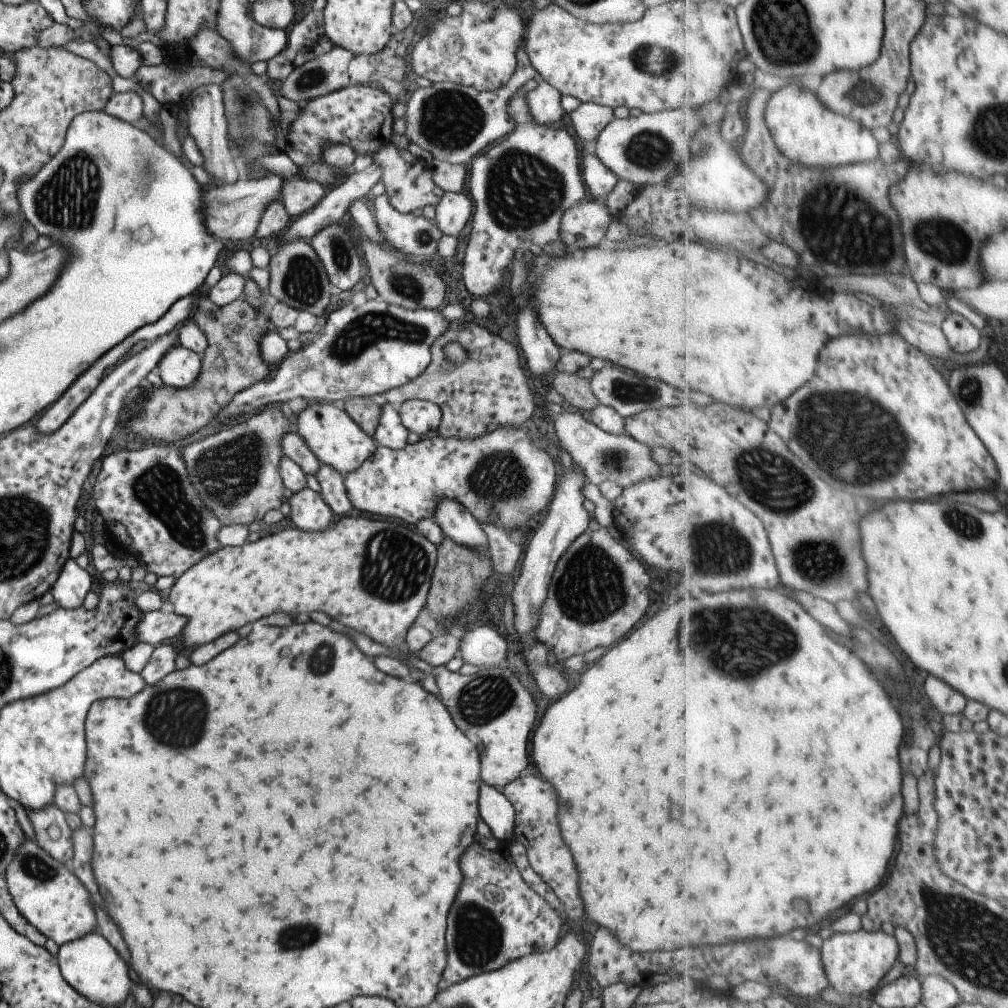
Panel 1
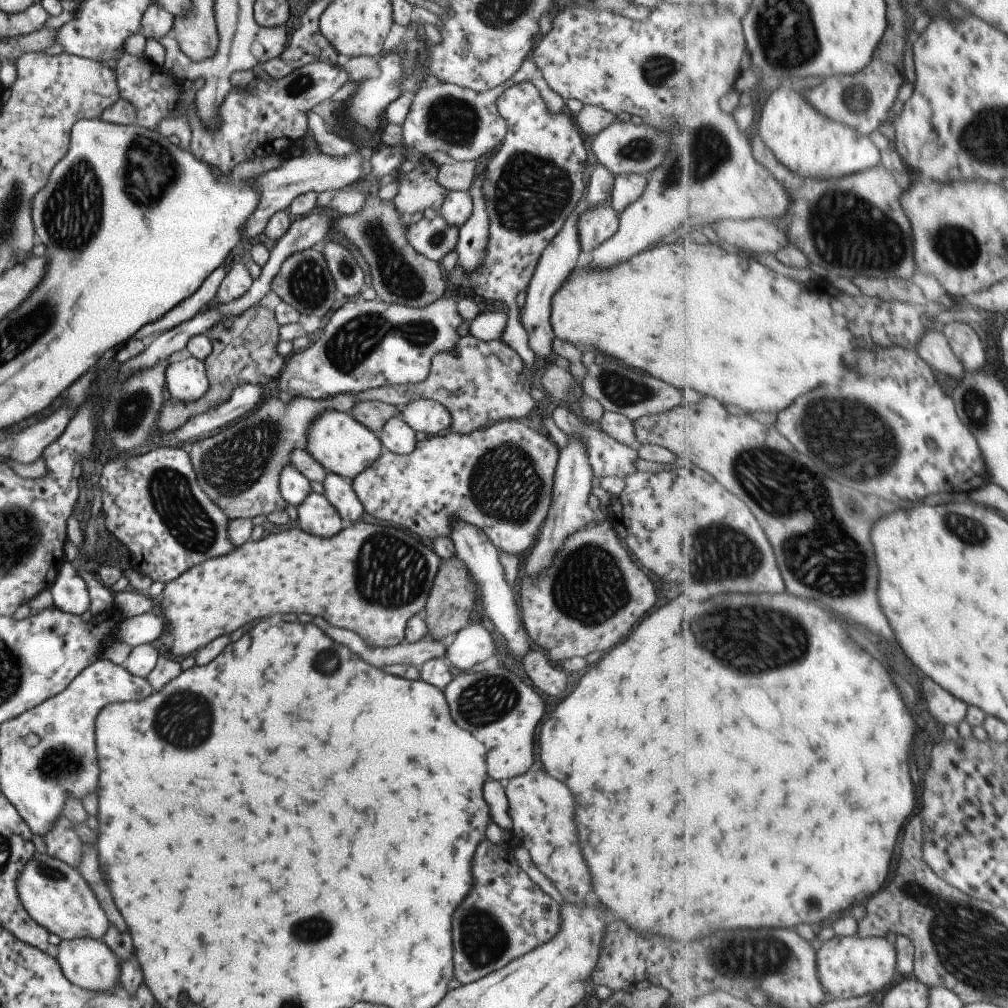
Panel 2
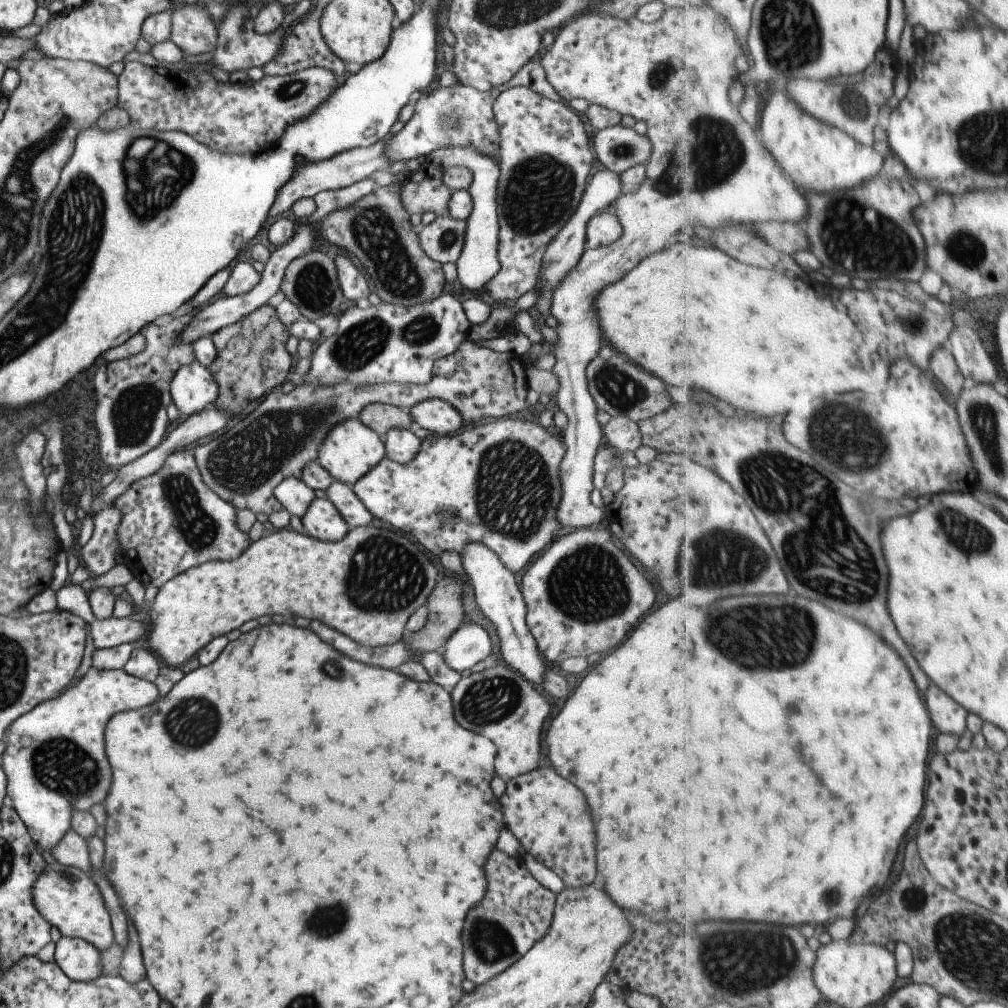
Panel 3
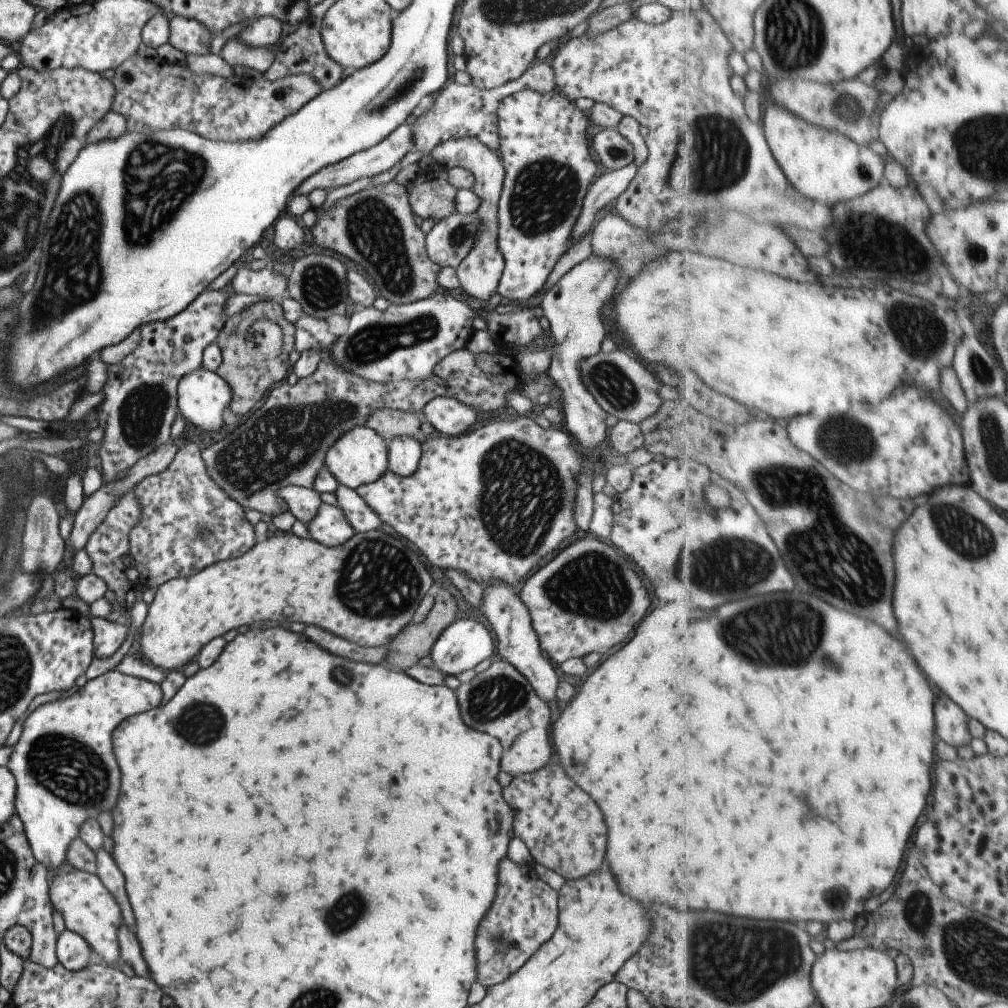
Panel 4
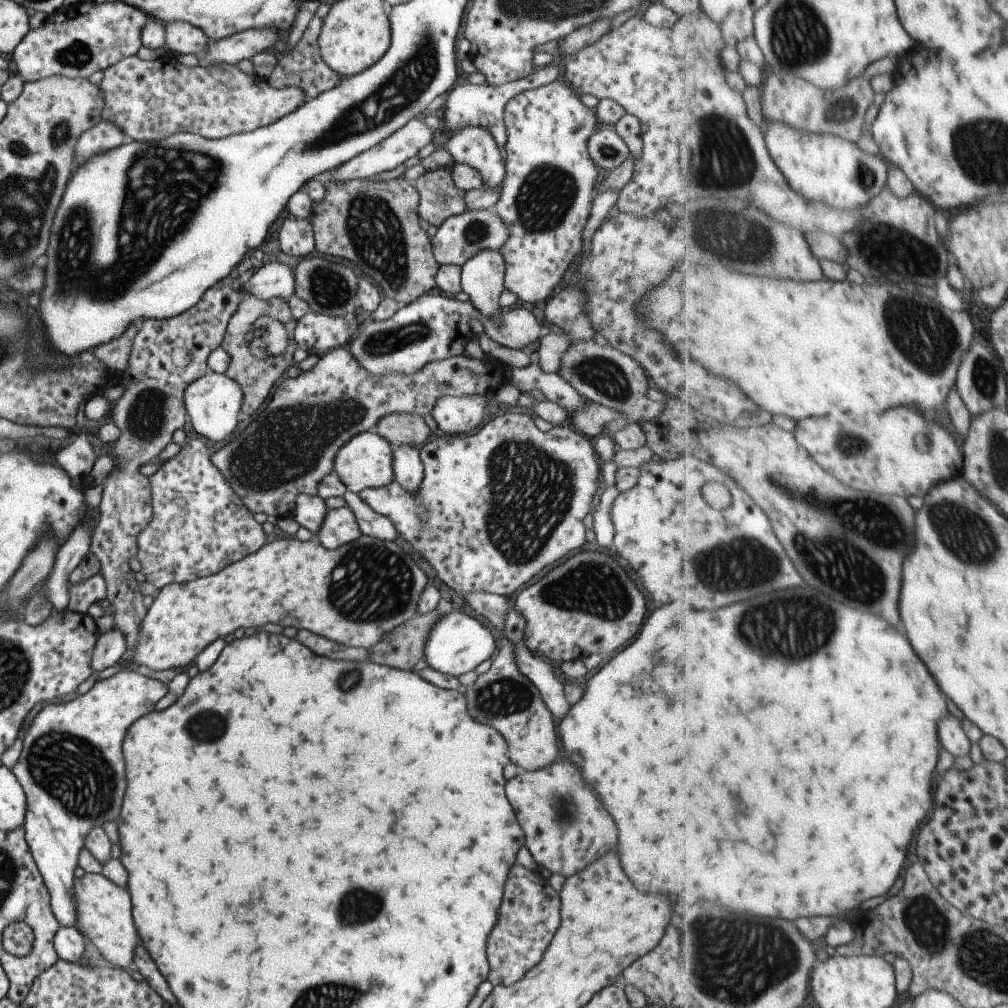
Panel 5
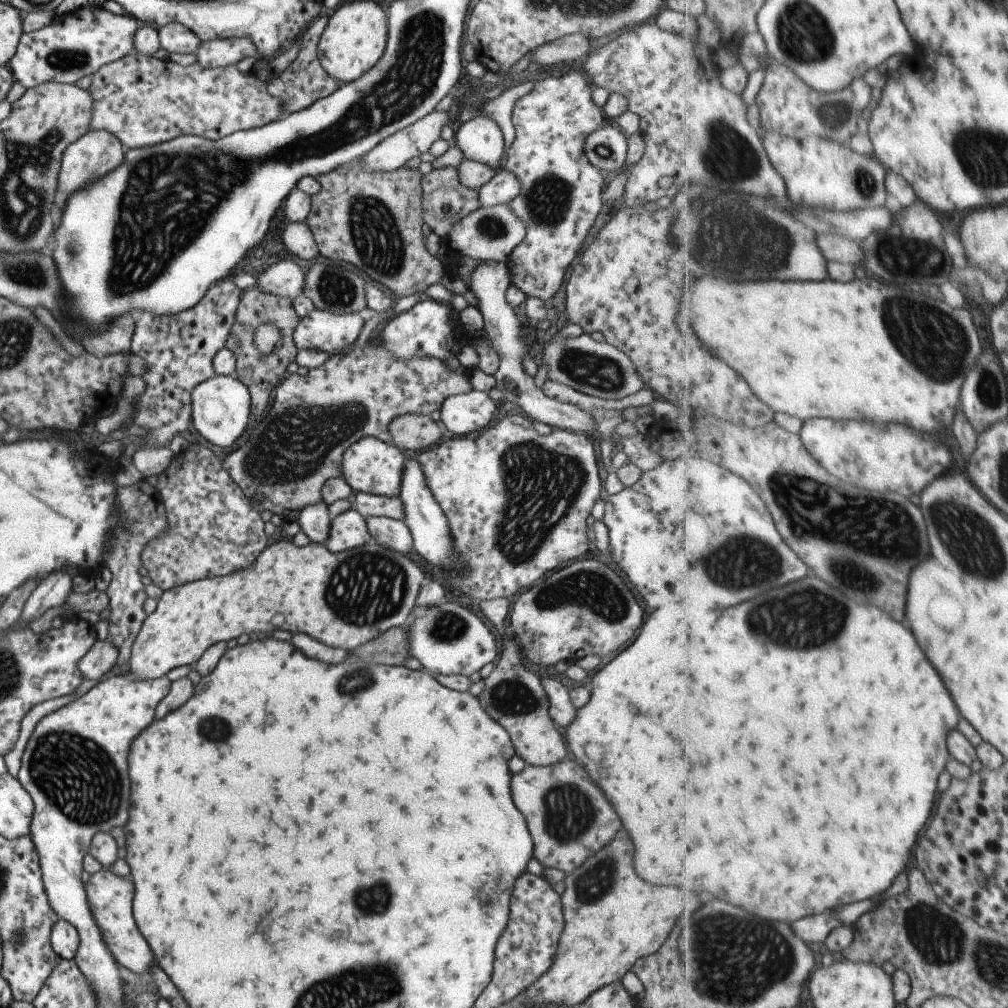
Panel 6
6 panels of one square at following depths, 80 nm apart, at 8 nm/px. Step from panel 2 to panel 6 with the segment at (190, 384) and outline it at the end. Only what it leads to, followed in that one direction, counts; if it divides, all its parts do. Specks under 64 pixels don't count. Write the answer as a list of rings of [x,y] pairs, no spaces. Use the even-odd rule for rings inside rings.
[[[213,375],[194,386],[190,392],[190,420],[197,434],[221,448],[233,446],[243,434],[249,416],[248,390],[232,375]]]

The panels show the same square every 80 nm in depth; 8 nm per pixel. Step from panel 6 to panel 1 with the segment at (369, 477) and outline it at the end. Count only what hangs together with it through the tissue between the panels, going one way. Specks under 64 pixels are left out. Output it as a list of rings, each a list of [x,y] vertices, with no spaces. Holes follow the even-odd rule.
[[[307,401],[306,406],[299,410],[295,418],[296,433],[303,439],[315,458],[342,475],[355,470],[376,449],[373,437],[363,432],[352,418],[347,416],[343,408],[340,409],[333,403]]]

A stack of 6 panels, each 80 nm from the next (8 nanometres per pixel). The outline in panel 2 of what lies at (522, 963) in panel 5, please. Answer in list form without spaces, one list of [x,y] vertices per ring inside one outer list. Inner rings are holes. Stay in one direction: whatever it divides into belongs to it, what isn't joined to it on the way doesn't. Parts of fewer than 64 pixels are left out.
[[[483,839],[477,844],[471,860],[471,890],[455,908],[451,920],[453,944],[452,978],[462,985],[477,980],[490,972],[499,970],[513,959],[523,956],[535,947],[546,943],[560,929],[560,908],[543,893],[517,866],[513,852]]]

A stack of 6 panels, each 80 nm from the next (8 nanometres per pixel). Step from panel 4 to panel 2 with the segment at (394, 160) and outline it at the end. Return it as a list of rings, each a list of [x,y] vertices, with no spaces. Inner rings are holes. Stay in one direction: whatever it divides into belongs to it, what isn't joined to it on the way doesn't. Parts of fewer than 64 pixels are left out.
[[[359,150],[344,158],[330,157],[319,151],[311,151],[307,155],[287,158],[280,167],[258,174],[258,177],[252,182],[252,189],[258,194],[257,204],[253,212],[246,218],[240,236],[253,238],[253,236],[261,234],[269,217],[274,212],[285,211],[288,204],[301,193],[313,191],[318,194],[355,184],[363,176],[359,162],[361,162]]]

